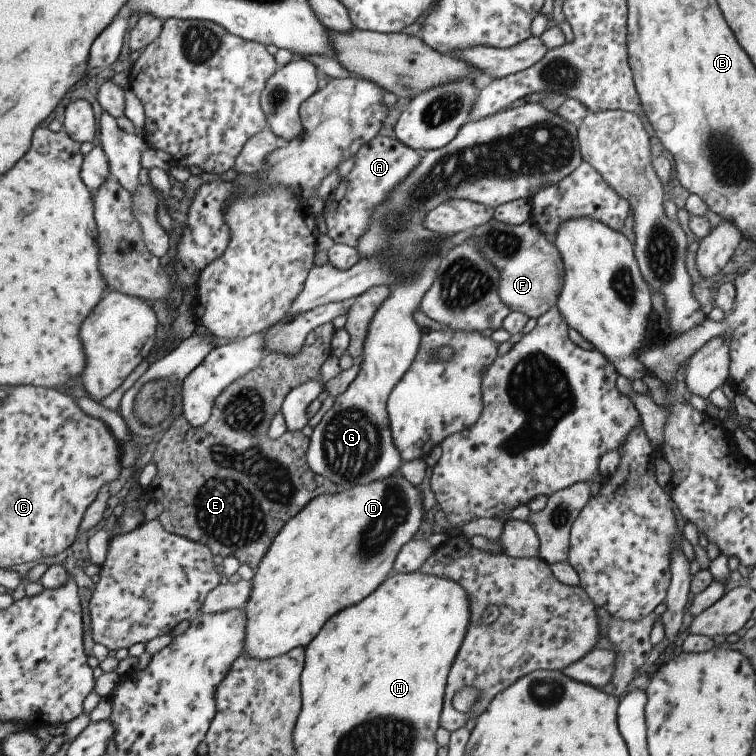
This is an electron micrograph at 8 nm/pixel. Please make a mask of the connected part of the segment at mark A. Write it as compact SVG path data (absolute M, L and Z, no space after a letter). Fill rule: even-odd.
M376 135L368 144L363 144L353 156L353 168L339 180L337 187L327 196L323 206L323 218L327 225L326 235L333 243L355 248L357 238L369 224L371 210L385 200L385 196L399 184L421 160L417 152L403 146L395 138Z

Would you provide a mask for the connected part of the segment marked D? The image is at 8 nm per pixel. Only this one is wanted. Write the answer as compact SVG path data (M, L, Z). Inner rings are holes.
M397 471L385 480L369 484L353 485L353 488L313 498L287 522L271 542L251 578L249 598L241 612L245 614L245 640L241 642L241 654L258 663L271 660L293 648L304 648L325 624L325 620L337 612L352 606L368 596L391 574L391 566L399 548L419 530L425 518L421 504L421 492L411 488Z

